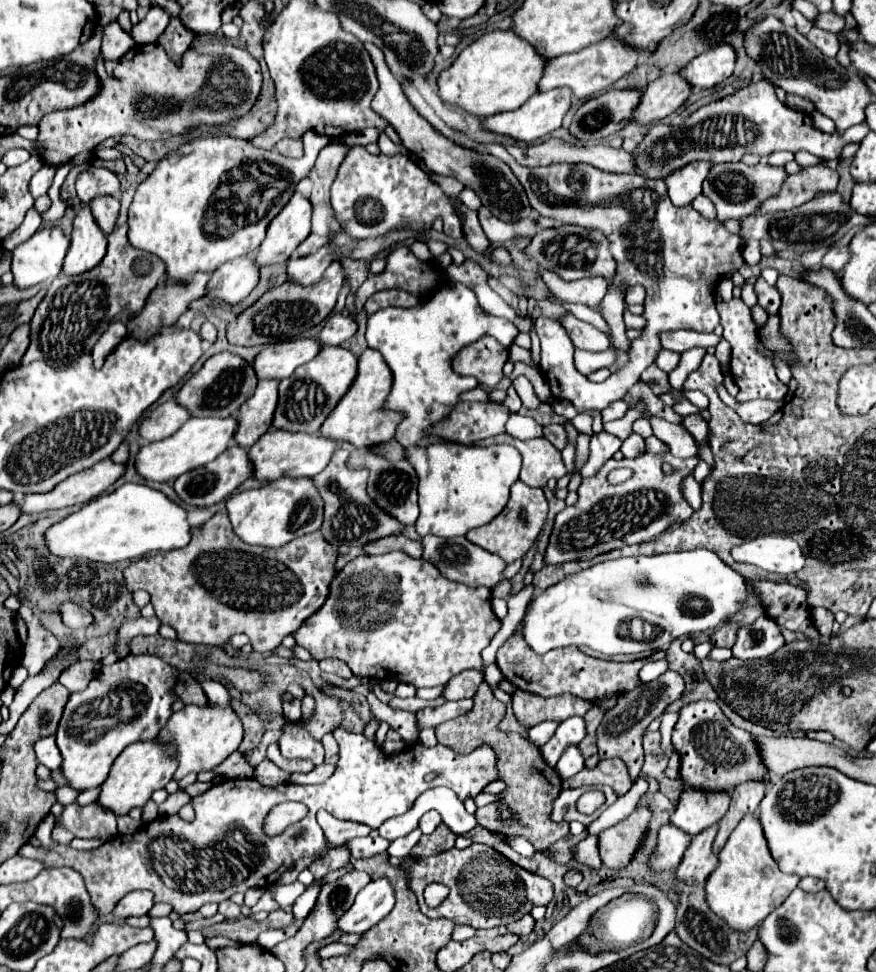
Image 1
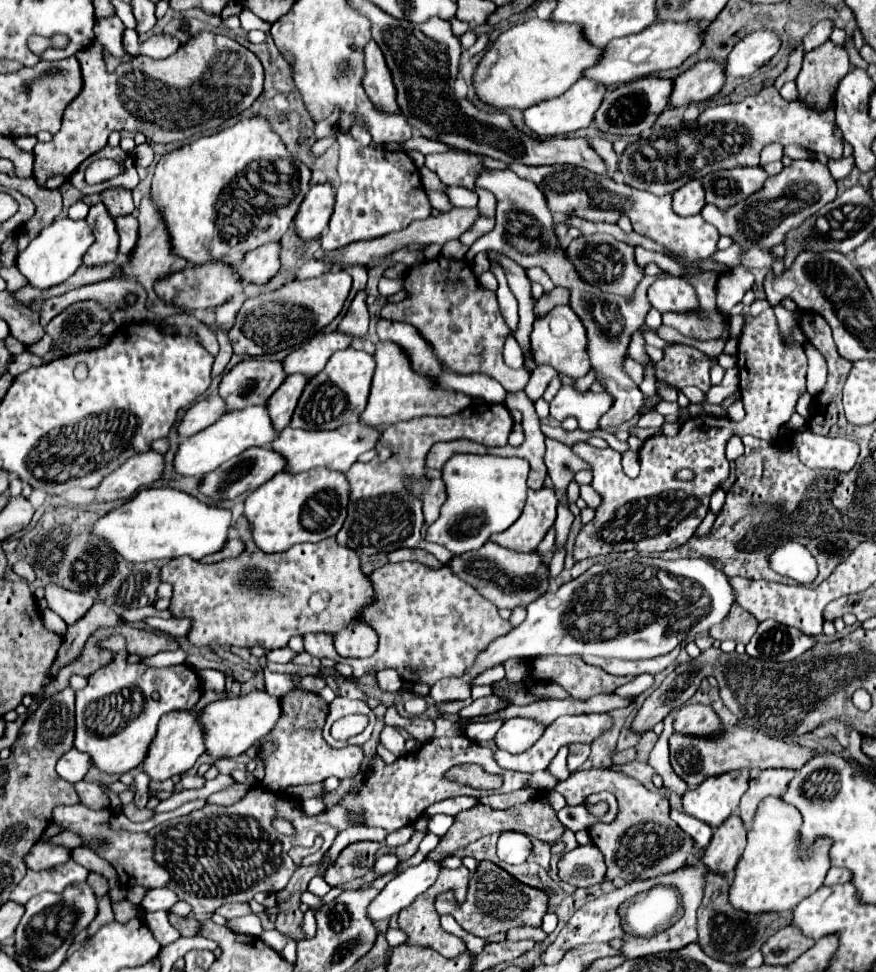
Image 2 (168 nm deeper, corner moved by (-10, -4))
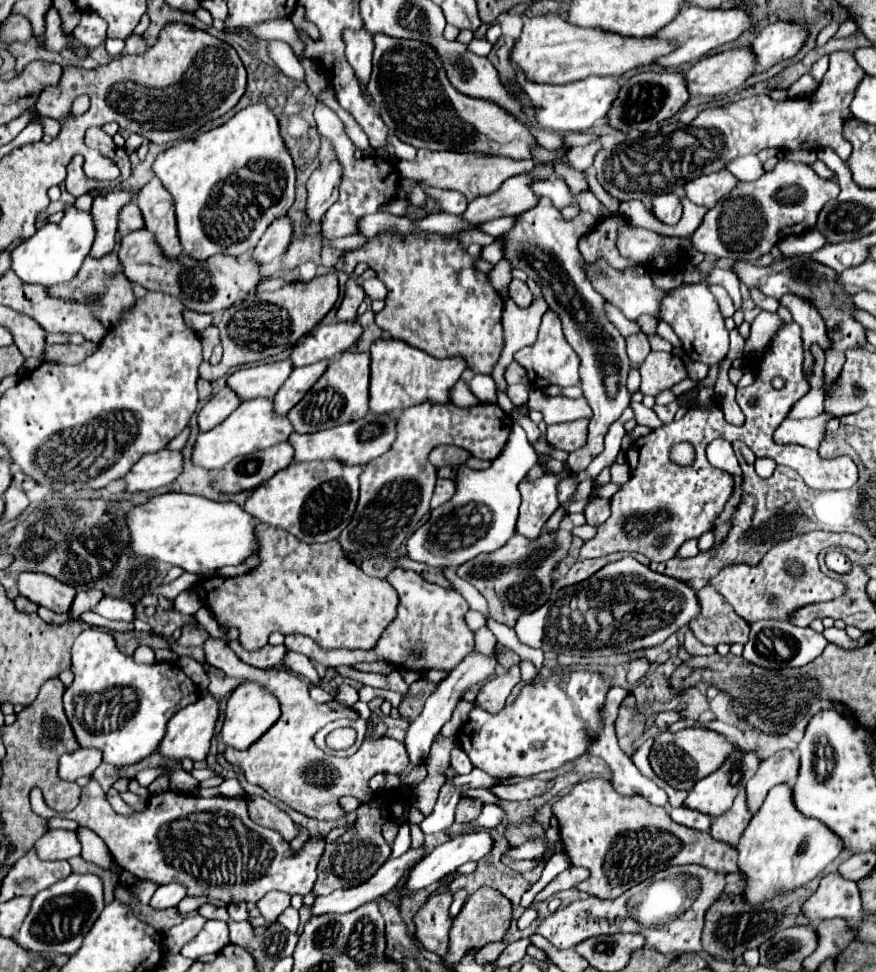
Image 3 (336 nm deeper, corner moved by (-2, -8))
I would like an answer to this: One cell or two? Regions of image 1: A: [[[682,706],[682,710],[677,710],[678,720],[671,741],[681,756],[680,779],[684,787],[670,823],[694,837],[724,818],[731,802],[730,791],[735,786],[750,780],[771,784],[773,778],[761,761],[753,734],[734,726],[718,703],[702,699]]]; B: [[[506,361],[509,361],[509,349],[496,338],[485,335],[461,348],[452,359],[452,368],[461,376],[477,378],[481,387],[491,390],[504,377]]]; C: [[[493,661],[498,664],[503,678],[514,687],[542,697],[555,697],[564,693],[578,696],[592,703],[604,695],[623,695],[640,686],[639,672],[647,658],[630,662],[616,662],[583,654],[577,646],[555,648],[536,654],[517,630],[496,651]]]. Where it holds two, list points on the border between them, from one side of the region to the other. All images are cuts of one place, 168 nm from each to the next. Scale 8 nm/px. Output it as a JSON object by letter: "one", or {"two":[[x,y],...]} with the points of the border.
{"A":{"two":[[684,786],[696,787],[701,790],[727,790],[729,792]]},"B":"one","C":"one"}

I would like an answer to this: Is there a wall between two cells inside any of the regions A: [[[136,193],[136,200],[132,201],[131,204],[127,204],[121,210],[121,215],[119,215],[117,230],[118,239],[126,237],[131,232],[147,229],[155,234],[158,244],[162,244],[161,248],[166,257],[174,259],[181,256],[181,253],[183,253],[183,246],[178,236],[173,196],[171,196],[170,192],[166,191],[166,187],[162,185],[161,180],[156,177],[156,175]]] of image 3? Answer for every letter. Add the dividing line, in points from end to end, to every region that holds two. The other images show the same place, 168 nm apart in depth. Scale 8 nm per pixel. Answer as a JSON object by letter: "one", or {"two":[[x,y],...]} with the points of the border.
{"A":{"two":[[136,200],[141,214],[145,228]]}}

